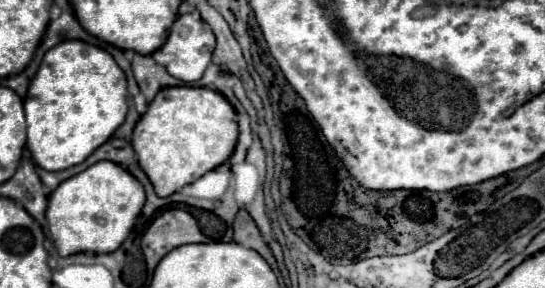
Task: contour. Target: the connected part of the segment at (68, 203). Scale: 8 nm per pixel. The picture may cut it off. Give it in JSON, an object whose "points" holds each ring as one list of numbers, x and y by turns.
{"points":[[99,161,75,177,63,181,49,195,47,223,59,255,113,253,131,233,145,203,143,185,117,163]]}

